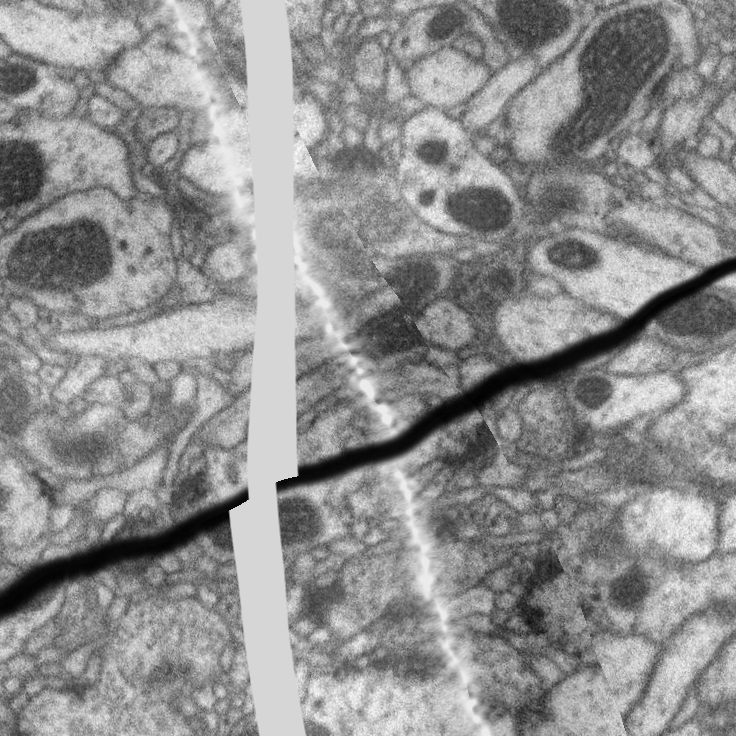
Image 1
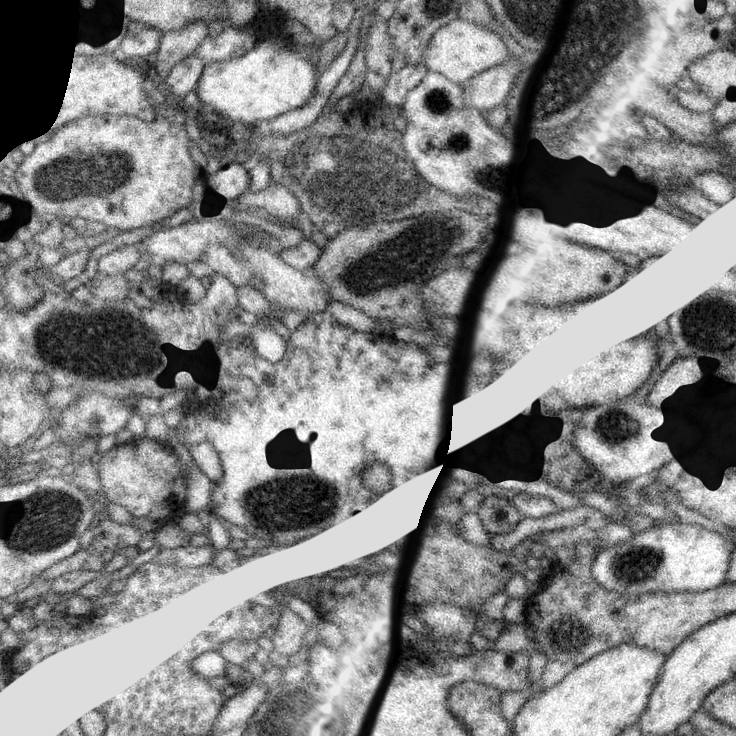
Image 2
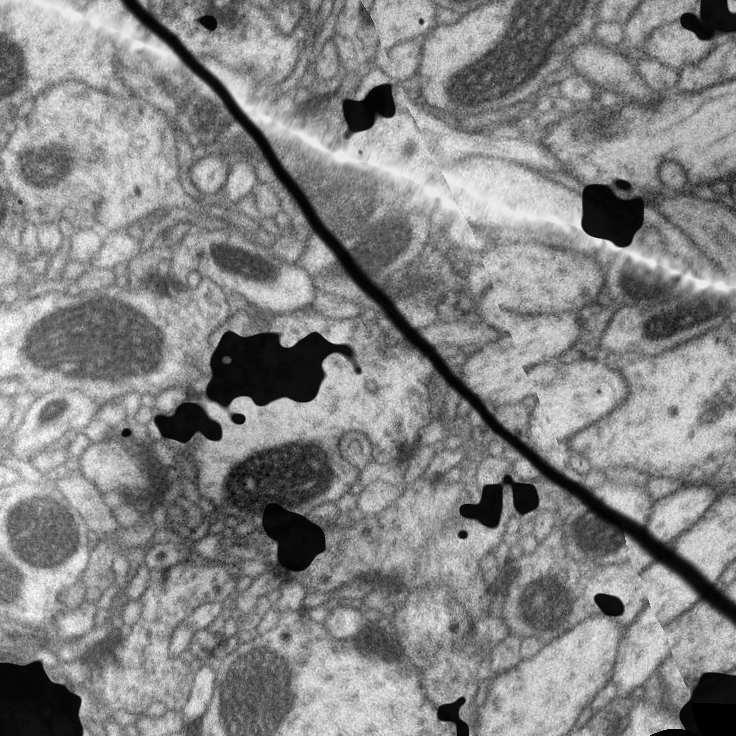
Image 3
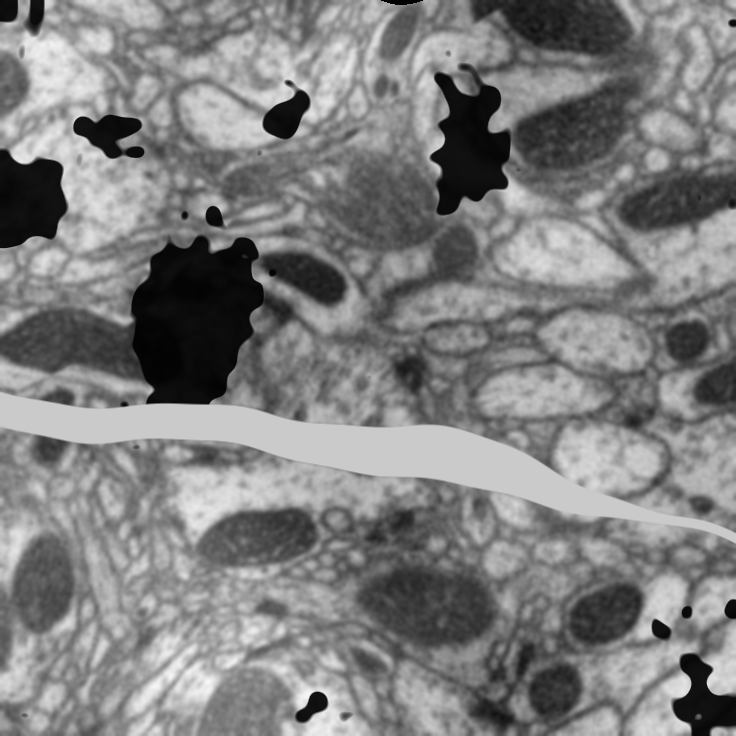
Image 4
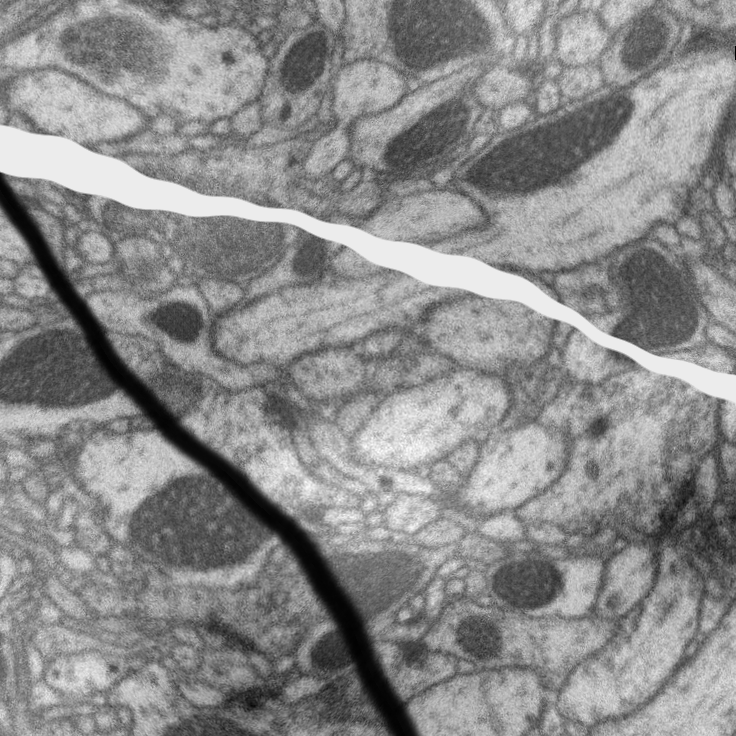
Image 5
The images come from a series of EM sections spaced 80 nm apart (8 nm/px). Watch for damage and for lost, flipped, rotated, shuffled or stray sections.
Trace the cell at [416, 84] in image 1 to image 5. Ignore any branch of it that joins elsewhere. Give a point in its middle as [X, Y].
[362, 90]

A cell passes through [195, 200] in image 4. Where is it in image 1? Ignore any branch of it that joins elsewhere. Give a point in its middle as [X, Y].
[224, 264]

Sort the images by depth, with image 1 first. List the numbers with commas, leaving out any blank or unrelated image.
1, 2, 3, 4, 5

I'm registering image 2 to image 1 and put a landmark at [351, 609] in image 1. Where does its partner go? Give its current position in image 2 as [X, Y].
[368, 611]

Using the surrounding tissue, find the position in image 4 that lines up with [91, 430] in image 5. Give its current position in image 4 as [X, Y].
[154, 447]

